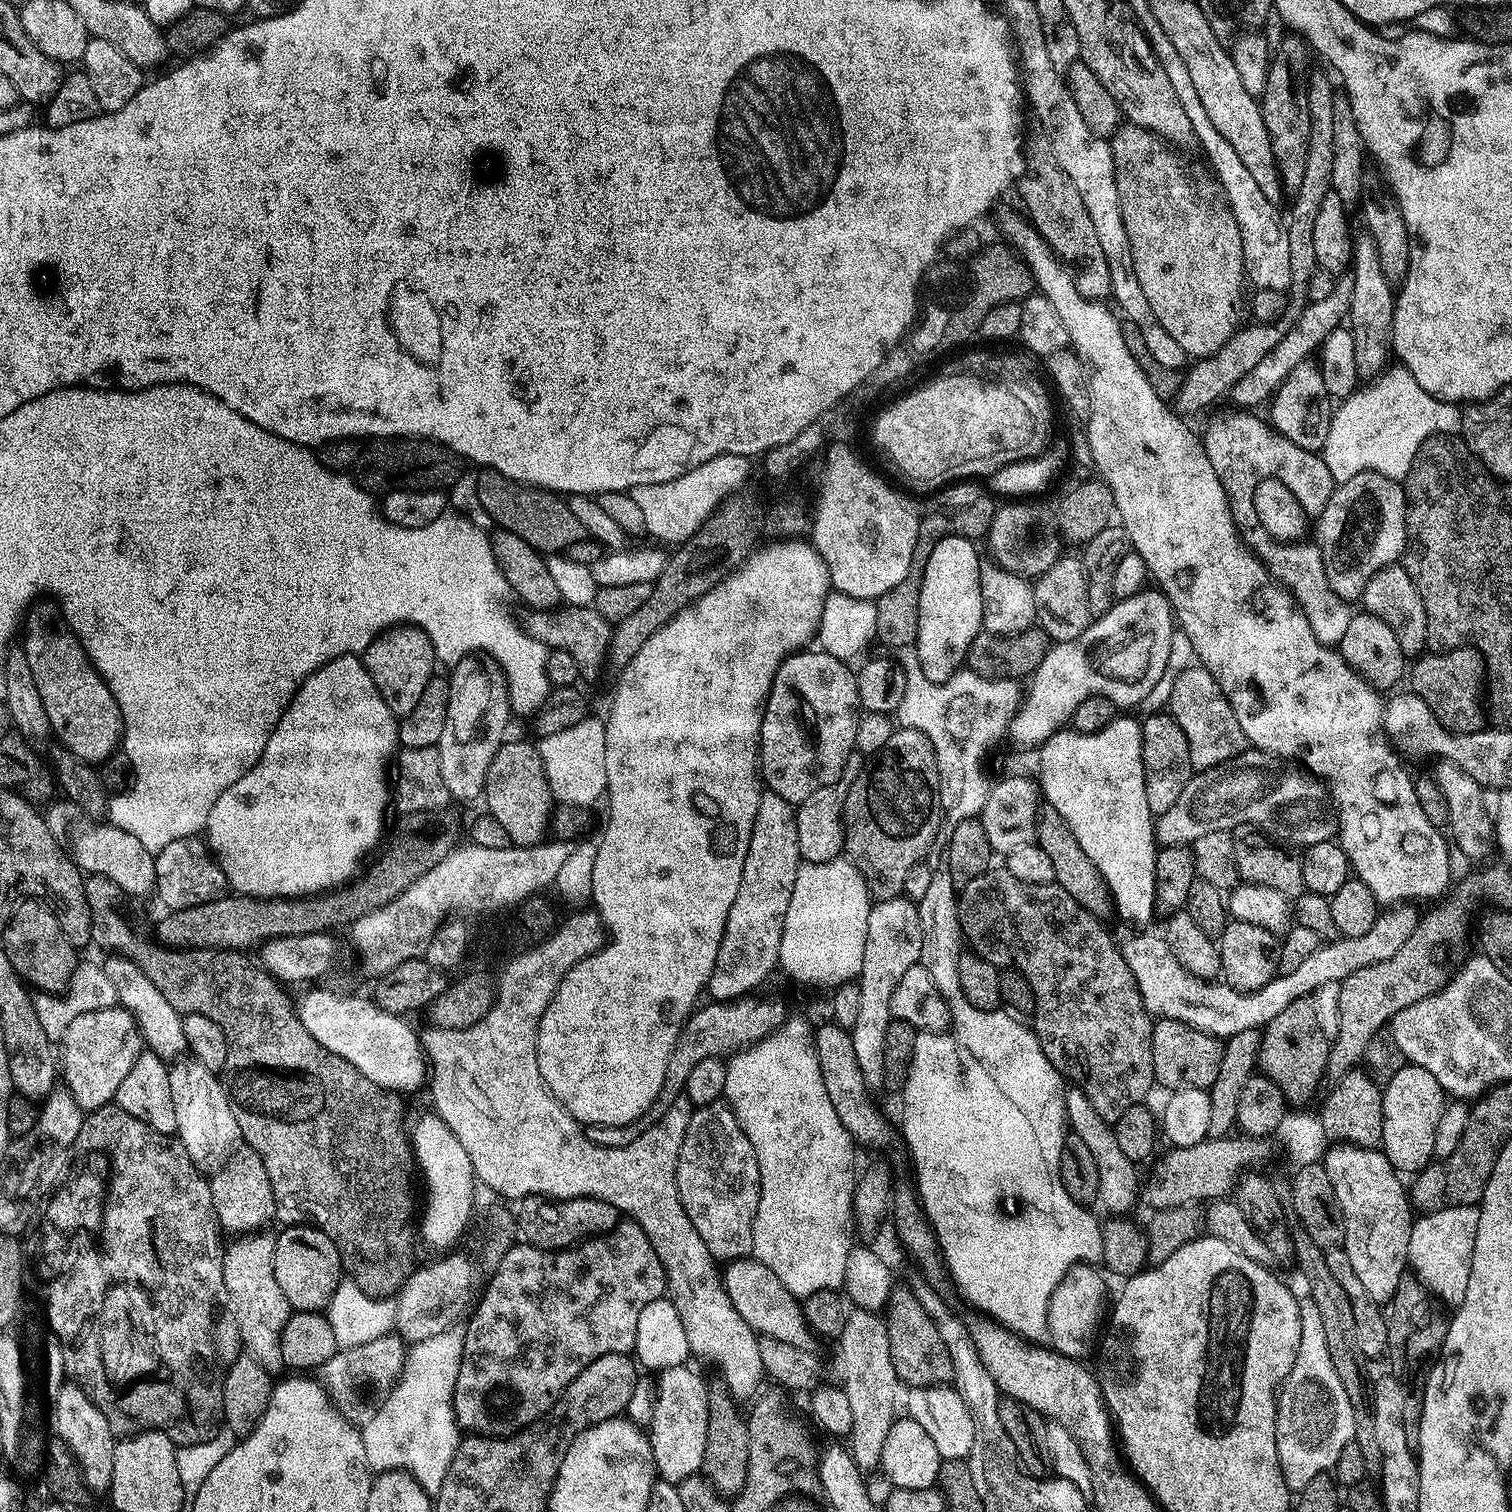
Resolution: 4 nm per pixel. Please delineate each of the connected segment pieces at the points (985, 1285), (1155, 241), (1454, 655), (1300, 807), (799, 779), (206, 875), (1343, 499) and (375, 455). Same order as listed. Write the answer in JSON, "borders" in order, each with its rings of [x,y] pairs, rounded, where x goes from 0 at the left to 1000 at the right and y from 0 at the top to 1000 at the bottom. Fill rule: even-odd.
{"borders":[[[[641,662],[640,664],[630,664],[627,671],[628,679],[626,681],[606,682],[603,707],[601,708],[601,713],[597,720],[598,736],[595,738],[595,743],[598,745],[598,754],[601,756],[601,762],[606,769],[604,785],[609,796],[611,797],[611,802],[616,809],[616,815],[619,817],[620,827],[626,837],[626,841],[630,843],[636,856],[649,867],[647,868],[651,869],[679,886],[688,888],[693,882],[693,862],[700,848],[702,848],[702,845],[709,839],[710,836],[727,834],[729,829],[728,808],[724,807],[718,797],[710,795],[710,792],[705,790],[705,784],[702,784],[701,778],[701,764],[705,751],[704,737],[705,715],[701,708],[696,704],[694,700],[689,697],[689,692],[685,682],[679,677],[674,677],[672,675],[674,674],[671,671],[664,668],[657,669],[647,668],[642,665]]],[[[741,81],[734,91],[734,95],[737,104],[737,121],[739,122],[739,134],[742,136],[742,147],[745,147],[745,157],[747,157],[747,171],[750,171],[750,181],[755,189],[758,200],[761,200],[761,205],[763,205],[763,210],[766,210],[769,218],[771,218],[771,221],[774,221],[774,224],[776,224],[776,226],[779,226],[779,229],[782,229],[784,236],[796,237],[803,234],[813,223],[817,222],[819,215],[821,214],[821,212],[819,213],[820,195],[823,193],[823,188],[824,188],[824,178],[819,147],[815,144],[814,140],[810,139],[808,143],[804,143],[798,136],[794,135],[794,130],[791,128],[790,123],[786,120],[786,116],[783,114],[780,104],[777,103],[778,101],[775,100],[764,87],[752,82]]],[[[969,427],[952,433],[942,433],[935,439],[937,440],[933,442],[933,457],[946,467],[947,472],[958,484],[978,484],[982,481],[983,468],[980,461],[983,458],[983,445],[981,435],[977,429]]],[[[828,496],[825,498],[825,500],[828,505],[817,505],[820,504],[804,505],[802,508],[794,508],[789,512],[787,517],[784,517],[782,525],[779,525],[779,530],[776,530],[776,533],[774,533],[774,536],[764,540],[765,559],[782,558],[788,560],[790,556],[795,554],[795,552],[812,550],[818,548],[819,545],[833,546],[839,554],[846,554],[847,556],[855,556],[856,558],[860,558],[860,560],[882,555],[882,540],[880,542],[876,538],[876,529],[873,527],[872,522],[868,521],[867,517],[864,516],[864,515],[866,515],[864,513],[862,513],[863,514],[854,513],[853,515],[852,519],[844,519],[843,515],[839,511],[838,507],[833,505],[837,503],[837,498]]],[[[530,430],[524,432],[523,434],[519,435],[516,442],[512,446],[511,458],[508,460],[508,464],[505,466],[505,474],[504,475],[504,480],[503,481],[501,510],[505,518],[507,519],[507,523],[515,525],[521,532],[524,533],[529,532],[533,528],[544,524],[546,521],[550,521],[552,519],[553,515],[556,514],[557,509],[560,507],[560,501],[562,501],[562,499],[566,494],[566,483],[567,483],[567,478],[570,473],[569,462],[567,462],[567,454],[566,453],[566,444],[564,442],[561,442],[563,441],[559,437],[552,435],[548,431],[544,430],[539,430],[540,431],[534,431]]],[[[130,552],[112,557],[103,567],[103,592],[104,591],[109,601],[116,603],[134,599],[143,595],[150,588],[149,577],[142,569],[137,558]]],[[[899,313],[892,318],[882,322],[881,329],[870,342],[870,360],[869,362],[874,369],[876,381],[880,385],[880,390],[882,390],[884,394],[892,398],[899,397],[901,395],[903,385],[906,385],[906,382],[909,382],[911,377],[914,377],[918,373],[924,372],[928,368],[929,360],[931,359],[929,341],[930,331],[928,322],[924,318],[915,315],[913,313]]],[[[261,288],[259,290],[249,290],[244,296],[241,296],[234,308],[234,317],[239,323],[247,327],[255,325],[269,325],[271,324],[296,324],[306,314],[305,302],[297,298],[294,294],[287,291],[282,291],[274,288]]]]}

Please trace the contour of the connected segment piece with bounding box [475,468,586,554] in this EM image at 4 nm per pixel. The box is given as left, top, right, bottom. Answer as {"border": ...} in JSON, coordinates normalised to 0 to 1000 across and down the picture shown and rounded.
{"border":[[[320,310],[314,313],[316,329],[326,347],[335,351],[341,352],[358,366],[370,366],[377,358],[387,356],[385,345],[377,340],[375,333],[368,326],[361,323],[353,323],[351,320],[343,320],[335,316],[326,310]]]}

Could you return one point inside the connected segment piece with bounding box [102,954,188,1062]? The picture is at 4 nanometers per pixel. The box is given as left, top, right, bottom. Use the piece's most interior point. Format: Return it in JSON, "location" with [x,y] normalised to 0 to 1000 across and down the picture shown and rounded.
{"location":[106,679]}

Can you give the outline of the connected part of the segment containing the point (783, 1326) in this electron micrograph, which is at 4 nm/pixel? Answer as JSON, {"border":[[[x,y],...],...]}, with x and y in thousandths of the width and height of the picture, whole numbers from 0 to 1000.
{"border":[[[499,832],[485,833],[478,839],[478,846],[480,856],[483,856],[483,861],[498,881],[515,885],[515,888],[520,888],[526,892],[537,893],[540,891],[540,884],[532,870],[531,862],[525,856],[522,856],[520,851],[517,851],[515,843],[512,843],[509,837],[504,837],[504,835]]]}

